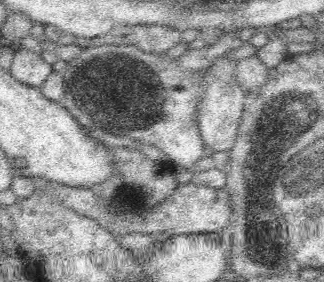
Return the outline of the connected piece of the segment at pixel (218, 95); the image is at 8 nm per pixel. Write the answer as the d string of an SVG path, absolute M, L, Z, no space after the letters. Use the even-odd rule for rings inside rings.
M220 56L205 71L205 90L202 99L198 103L196 123L204 145L210 146L213 153L225 152L229 155L234 148L236 135L239 133L239 125L243 112L245 92L240 88L236 80L236 58Z

